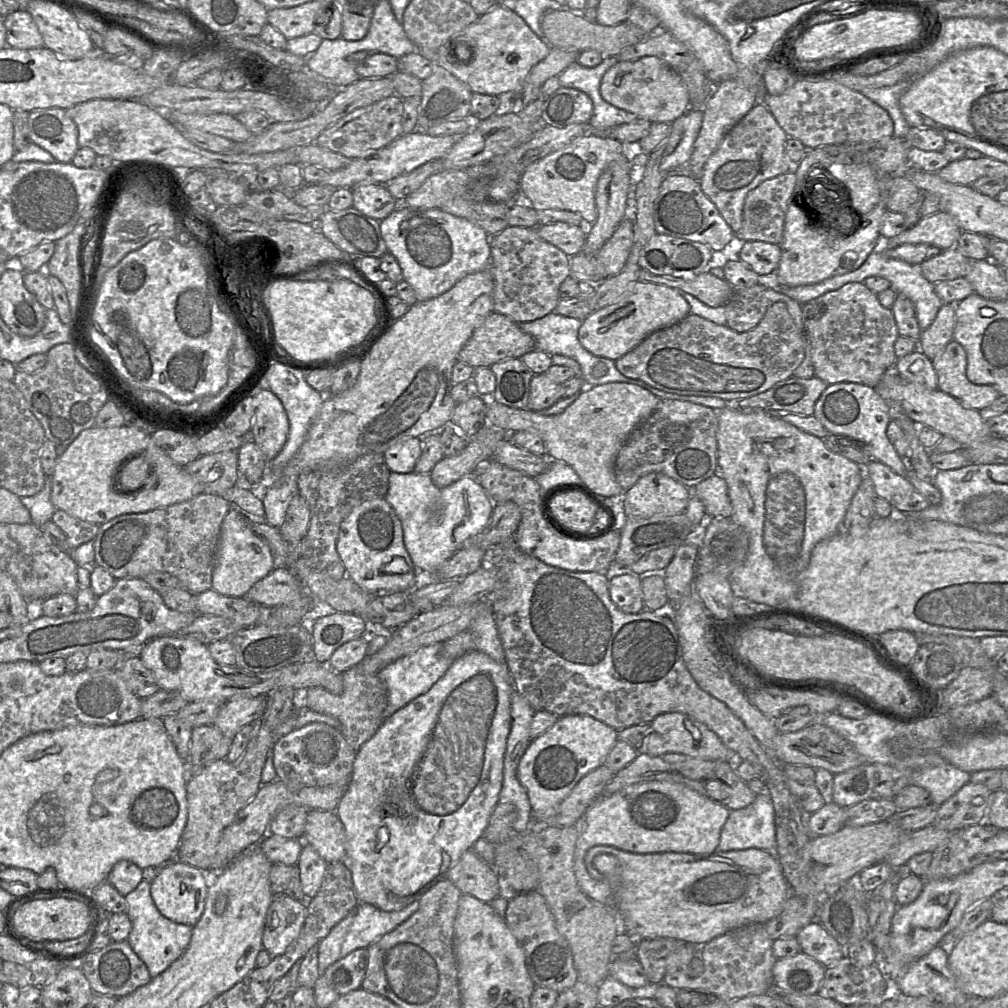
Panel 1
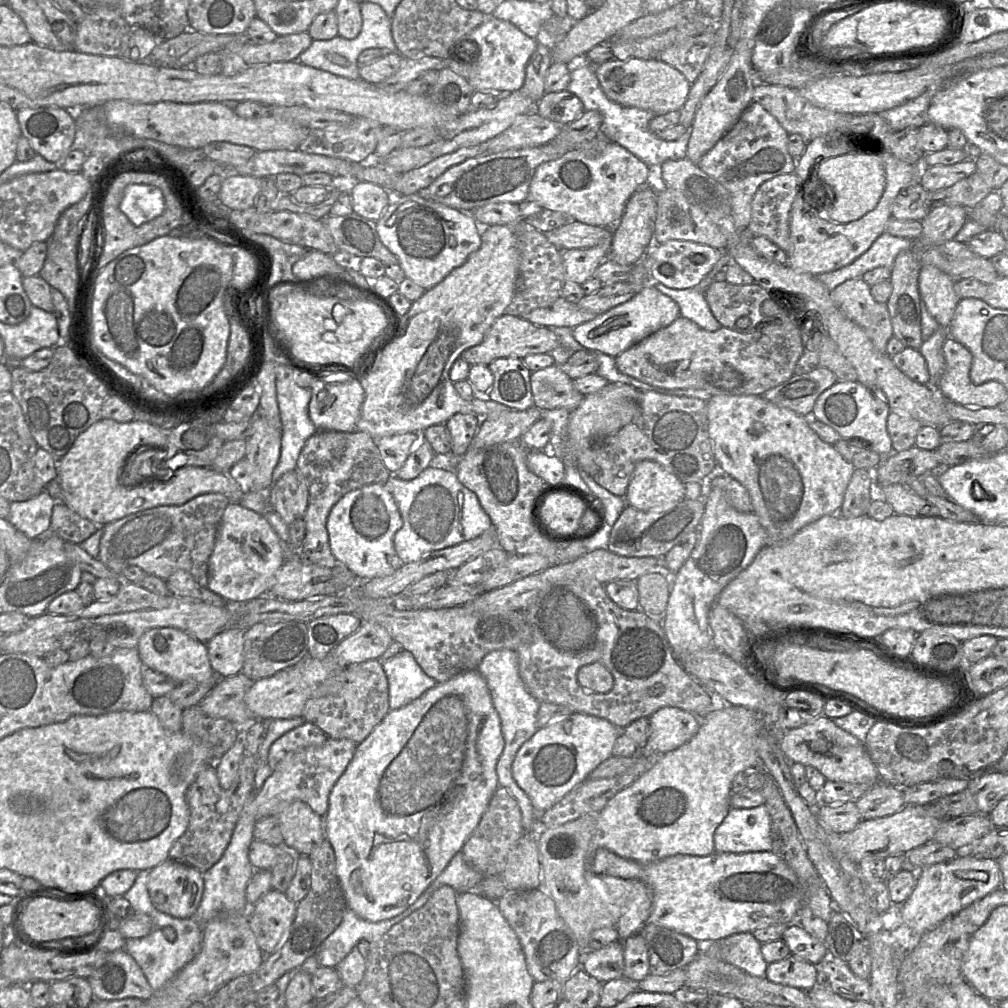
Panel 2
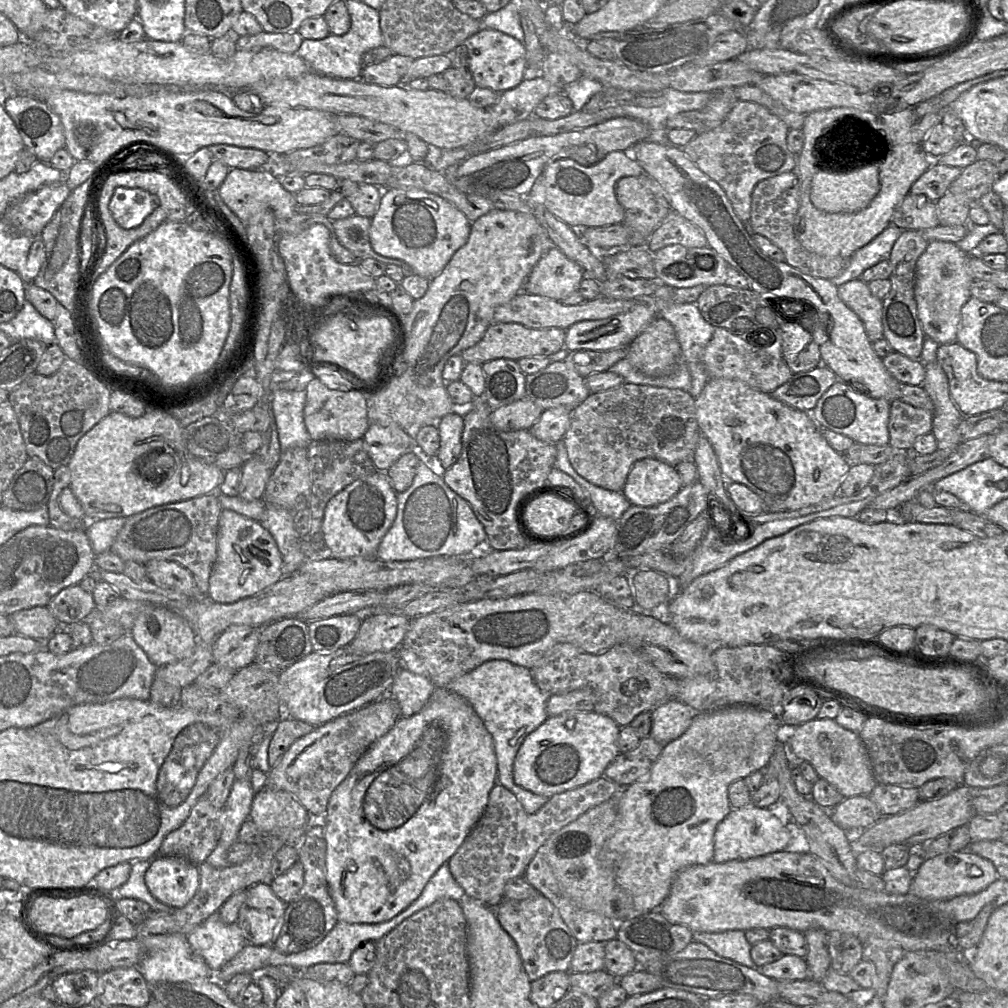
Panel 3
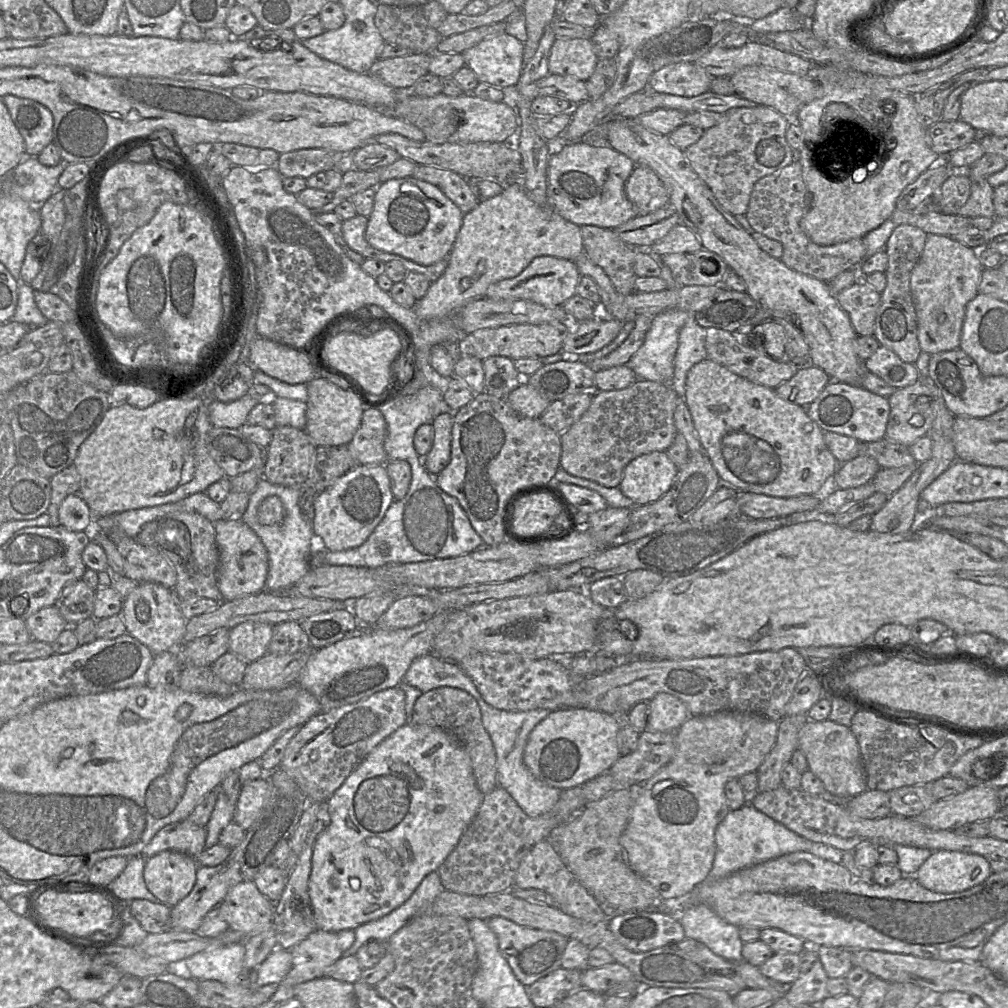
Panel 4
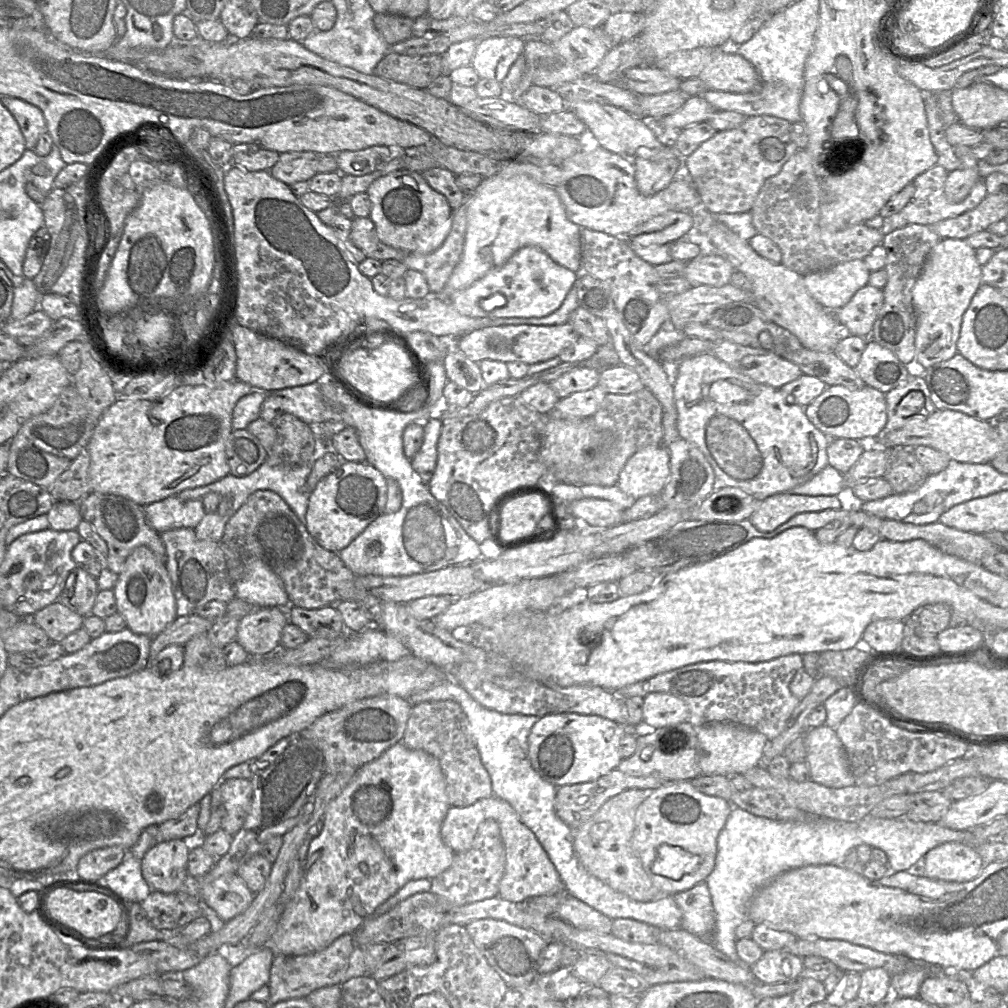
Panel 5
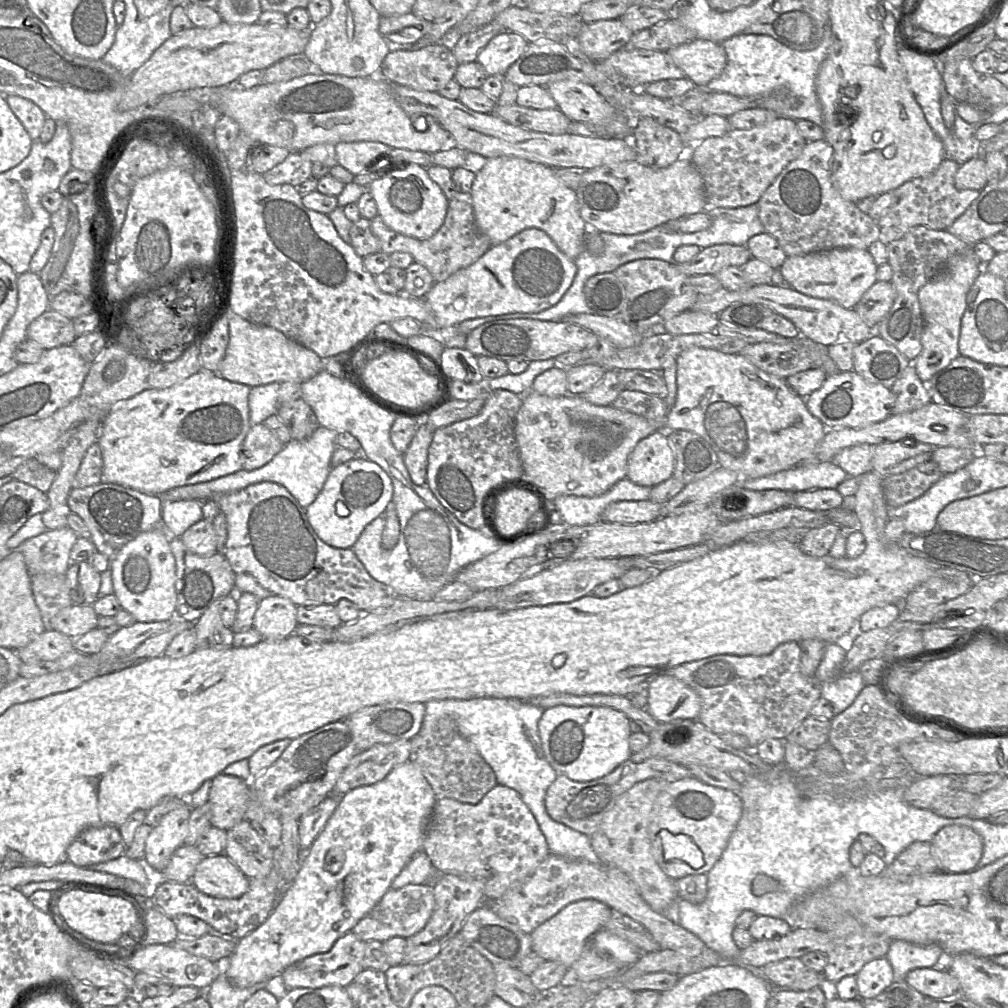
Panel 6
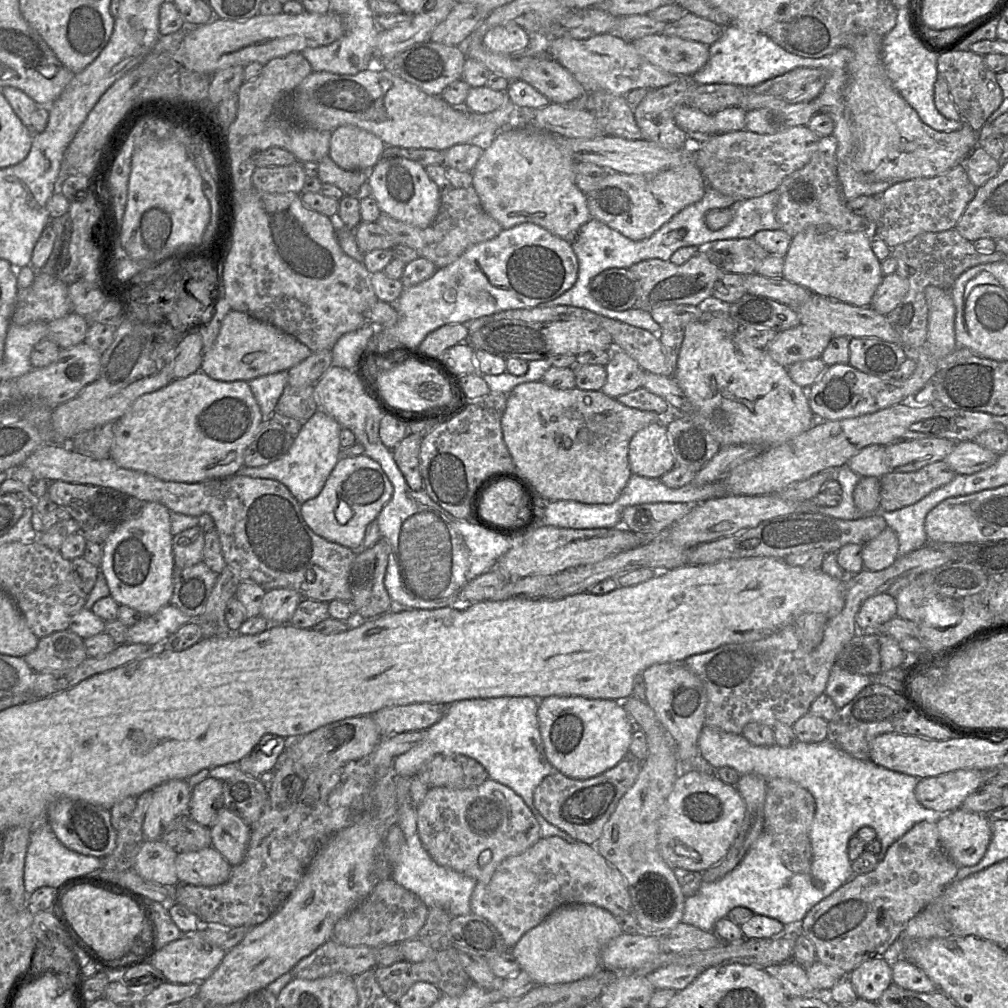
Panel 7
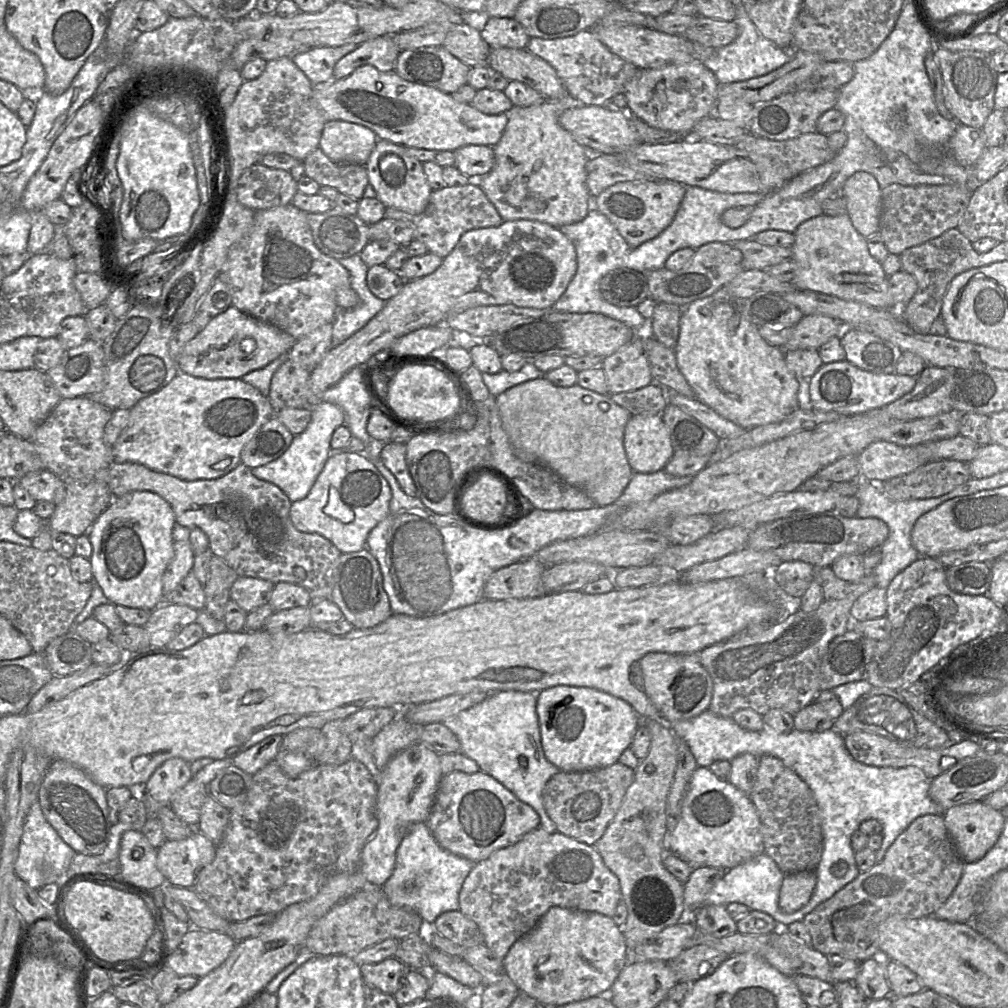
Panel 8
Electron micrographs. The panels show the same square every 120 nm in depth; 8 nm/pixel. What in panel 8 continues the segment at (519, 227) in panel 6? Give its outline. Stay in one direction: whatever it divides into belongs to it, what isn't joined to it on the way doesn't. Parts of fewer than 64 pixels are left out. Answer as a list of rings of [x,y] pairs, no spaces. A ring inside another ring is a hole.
[[[569,93],[558,100],[548,100],[545,99],[543,102],[528,106],[528,107],[513,107],[508,112],[508,123],[505,127],[505,130],[503,132],[503,135],[499,142],[493,147],[494,154],[495,154],[495,163],[493,168],[489,173],[484,175],[481,178],[476,179],[477,183],[487,196],[487,198],[490,200],[490,202],[494,205],[498,213],[500,214],[501,218],[504,221],[512,221],[512,220],[533,220],[533,221],[539,221],[542,223],[549,224],[555,228],[574,224],[577,222],[582,221],[588,214],[591,205],[591,196],[587,188],[587,174],[586,174],[586,164],[591,157],[591,153],[581,144],[579,144],[573,136],[565,130],[560,124],[559,124],[559,116],[567,109],[575,107],[577,105],[580,105],[578,101],[576,101]]]

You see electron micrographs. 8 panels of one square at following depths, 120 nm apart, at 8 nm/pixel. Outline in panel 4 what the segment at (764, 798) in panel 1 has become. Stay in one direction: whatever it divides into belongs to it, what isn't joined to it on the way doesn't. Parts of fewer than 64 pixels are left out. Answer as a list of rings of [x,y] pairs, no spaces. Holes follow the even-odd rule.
[[[750,804],[730,810],[715,830],[716,853],[710,880],[720,880],[739,870],[794,852],[810,852],[823,859],[837,859],[840,853],[822,843],[811,842],[774,821]]]

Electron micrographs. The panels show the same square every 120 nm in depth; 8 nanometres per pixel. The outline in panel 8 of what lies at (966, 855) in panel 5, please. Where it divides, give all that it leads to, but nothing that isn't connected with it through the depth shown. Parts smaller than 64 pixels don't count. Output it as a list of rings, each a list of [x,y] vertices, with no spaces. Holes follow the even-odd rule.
[[[973,801],[947,809],[942,815],[956,853],[963,862],[976,862],[994,846],[1003,830],[1006,818],[983,801]]]

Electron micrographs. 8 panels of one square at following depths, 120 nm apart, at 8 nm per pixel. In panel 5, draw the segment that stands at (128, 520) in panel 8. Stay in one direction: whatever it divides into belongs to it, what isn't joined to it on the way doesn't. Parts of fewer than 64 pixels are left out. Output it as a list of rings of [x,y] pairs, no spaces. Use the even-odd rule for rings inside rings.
[[[146,546],[135,548],[127,557],[121,573],[117,576],[113,591],[117,602],[117,612],[126,619],[127,627],[136,634],[153,638],[163,632],[178,616],[176,599],[166,563]]]

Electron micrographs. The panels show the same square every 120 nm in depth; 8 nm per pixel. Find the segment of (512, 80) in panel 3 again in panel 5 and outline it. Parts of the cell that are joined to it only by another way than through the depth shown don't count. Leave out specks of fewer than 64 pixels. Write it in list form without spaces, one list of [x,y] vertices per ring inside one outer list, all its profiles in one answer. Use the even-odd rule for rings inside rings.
[[[513,36],[486,37],[479,39],[470,65],[480,79],[499,83],[507,76],[511,66],[523,54],[525,40]]]

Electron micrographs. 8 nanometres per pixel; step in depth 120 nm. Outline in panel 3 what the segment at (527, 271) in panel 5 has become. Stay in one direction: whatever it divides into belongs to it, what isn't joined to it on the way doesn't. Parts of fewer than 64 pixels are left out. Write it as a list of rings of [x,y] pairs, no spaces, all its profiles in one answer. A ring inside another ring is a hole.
[[[550,246],[529,274],[523,291],[561,301],[579,289],[583,269],[558,248]]]

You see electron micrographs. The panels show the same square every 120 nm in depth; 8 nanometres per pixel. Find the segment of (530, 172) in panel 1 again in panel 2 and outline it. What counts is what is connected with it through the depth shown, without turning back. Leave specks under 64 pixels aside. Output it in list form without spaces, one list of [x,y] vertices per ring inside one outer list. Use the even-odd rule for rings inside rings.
[[[610,142],[596,158],[574,150],[540,164],[530,183],[528,201],[583,224],[614,228],[630,196],[649,183],[650,167],[621,145]]]

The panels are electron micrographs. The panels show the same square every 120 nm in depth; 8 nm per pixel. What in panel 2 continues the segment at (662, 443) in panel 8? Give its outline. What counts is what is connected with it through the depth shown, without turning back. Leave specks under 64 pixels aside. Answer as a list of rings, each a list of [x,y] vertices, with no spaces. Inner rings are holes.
[[[639,462],[629,482],[624,499],[638,510],[667,510],[682,501],[685,485],[657,462]]]

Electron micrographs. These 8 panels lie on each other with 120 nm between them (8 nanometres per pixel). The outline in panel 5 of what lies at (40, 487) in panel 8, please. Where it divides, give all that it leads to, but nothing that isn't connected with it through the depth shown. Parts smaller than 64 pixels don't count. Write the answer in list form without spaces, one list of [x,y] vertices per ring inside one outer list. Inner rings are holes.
[[[90,492],[78,502],[82,518],[89,522],[108,546],[105,566],[119,575],[127,557],[139,546],[148,547],[166,563],[166,549],[160,534],[146,520],[144,506],[122,496]]]

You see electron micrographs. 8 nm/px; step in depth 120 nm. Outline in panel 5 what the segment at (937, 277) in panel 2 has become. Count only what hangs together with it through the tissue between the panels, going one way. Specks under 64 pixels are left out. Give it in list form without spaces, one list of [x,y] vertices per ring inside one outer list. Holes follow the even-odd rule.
[[[940,239],[929,253],[912,289],[917,314],[915,367],[923,371],[958,353],[962,317],[981,284],[982,266],[976,259],[975,249],[966,240]]]

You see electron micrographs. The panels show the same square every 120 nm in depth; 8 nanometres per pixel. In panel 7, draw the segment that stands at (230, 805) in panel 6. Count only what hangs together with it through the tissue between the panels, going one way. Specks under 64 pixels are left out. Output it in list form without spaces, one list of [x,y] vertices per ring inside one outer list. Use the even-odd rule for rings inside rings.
[[[208,777],[191,791],[188,816],[202,826],[211,827],[223,807],[223,781]]]

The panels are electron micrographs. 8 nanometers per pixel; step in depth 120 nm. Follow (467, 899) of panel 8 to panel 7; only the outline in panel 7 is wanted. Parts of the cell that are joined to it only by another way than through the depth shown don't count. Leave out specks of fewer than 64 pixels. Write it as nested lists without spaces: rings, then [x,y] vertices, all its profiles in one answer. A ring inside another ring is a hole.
[[[558,836],[541,837],[523,853],[506,858],[488,882],[477,882],[470,899],[471,913],[487,919],[499,931],[509,949],[555,909],[567,904],[593,904],[615,917],[632,914],[632,900],[623,874],[608,863],[595,846],[569,842]]]

